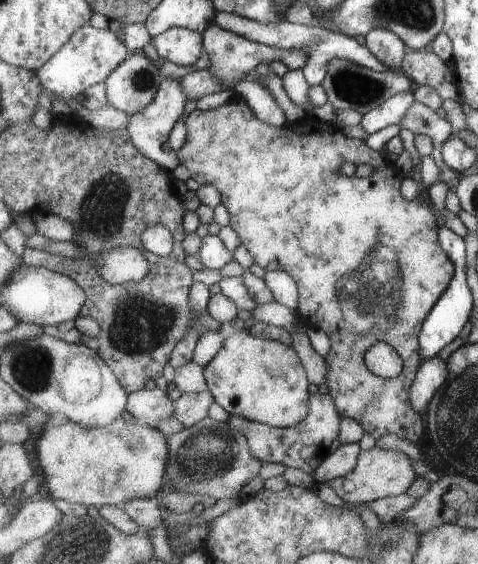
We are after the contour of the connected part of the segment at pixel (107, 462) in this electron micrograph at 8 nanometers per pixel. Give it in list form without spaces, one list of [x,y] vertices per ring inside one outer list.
[[[121,417],[105,427],[85,427],[74,421],[47,426],[37,439],[35,449],[50,497],[97,508],[122,506],[136,497],[158,497],[169,461],[167,436],[161,430],[141,421],[126,422]]]

